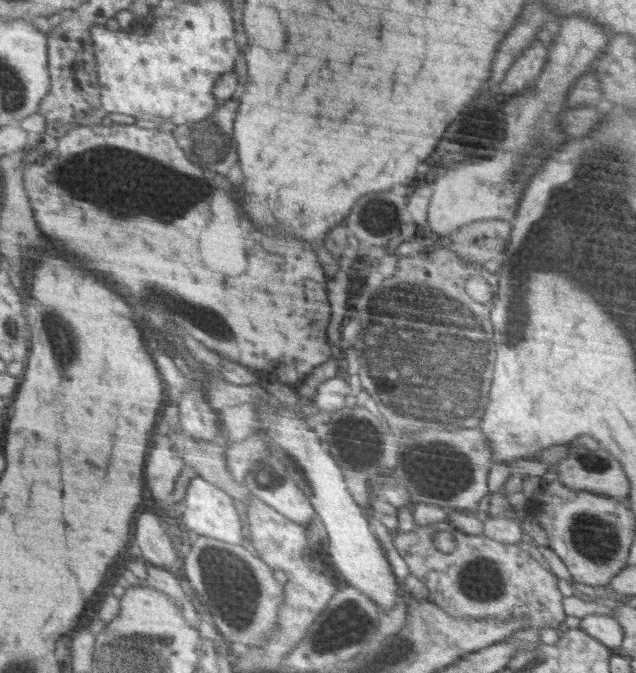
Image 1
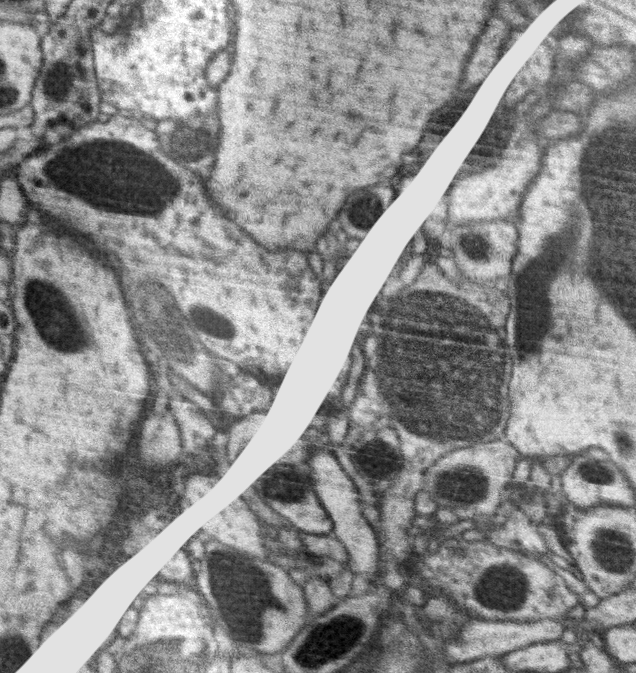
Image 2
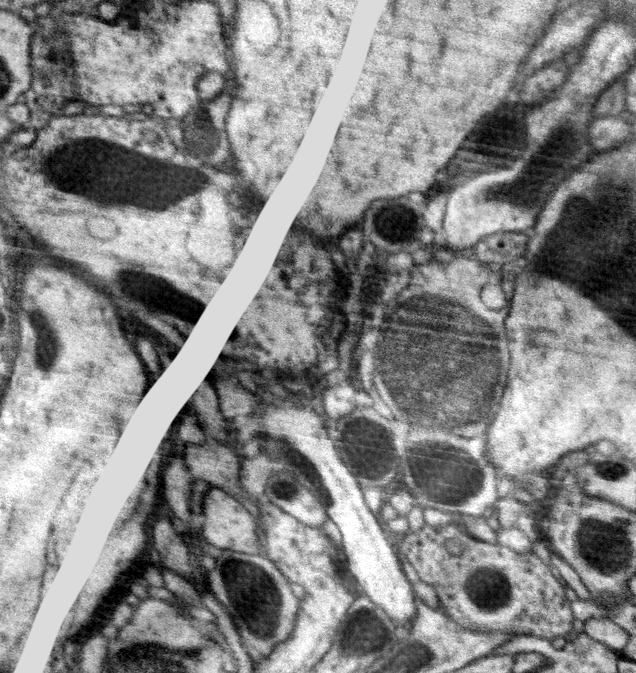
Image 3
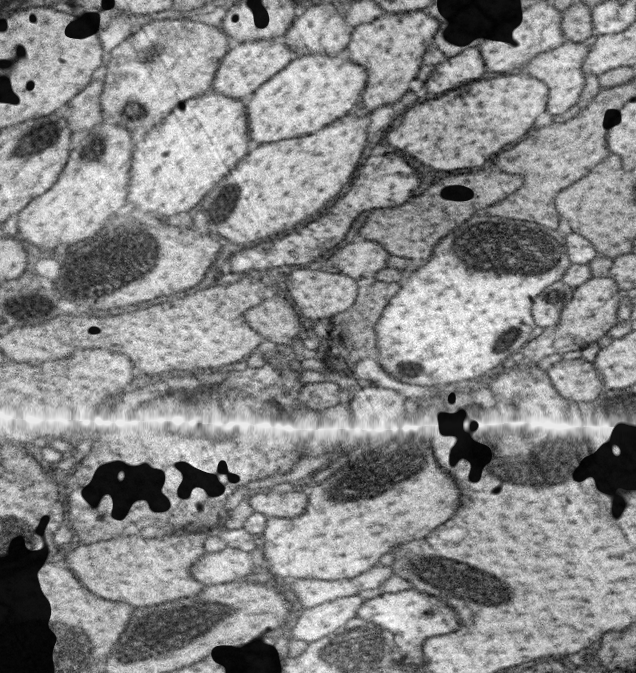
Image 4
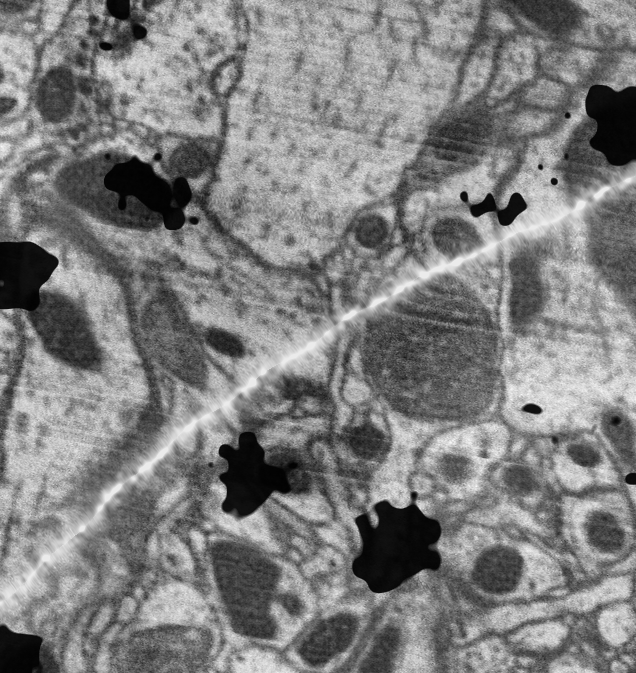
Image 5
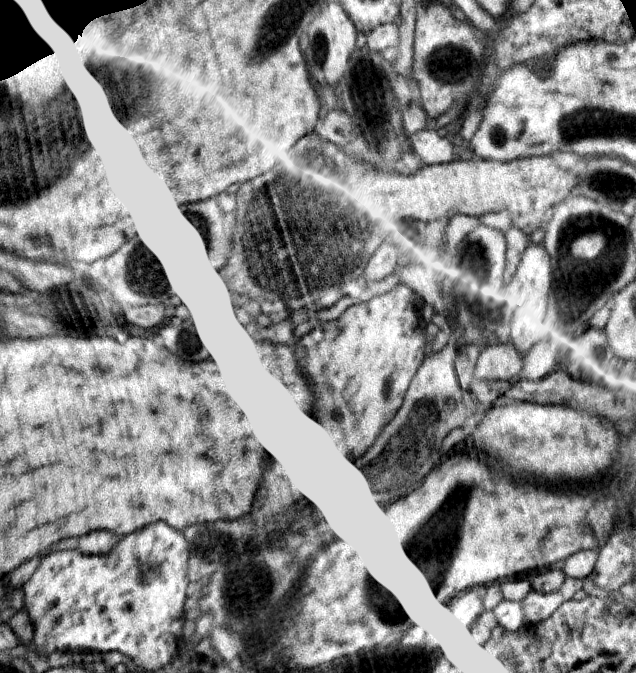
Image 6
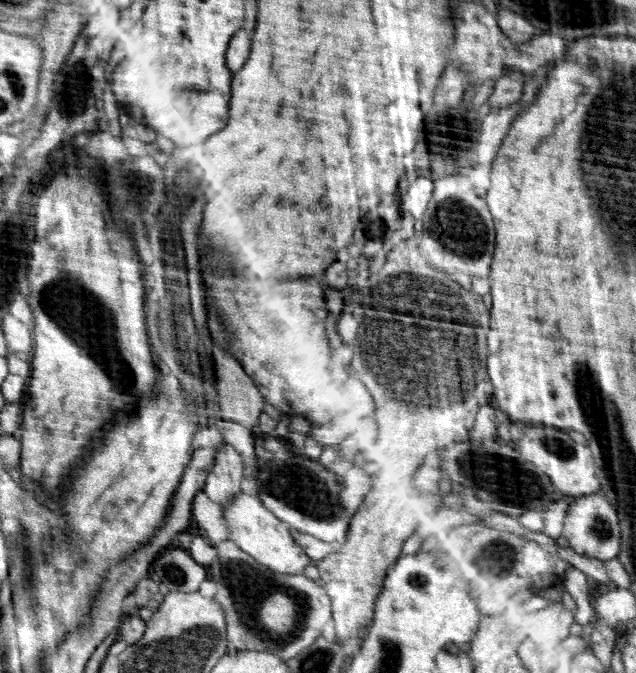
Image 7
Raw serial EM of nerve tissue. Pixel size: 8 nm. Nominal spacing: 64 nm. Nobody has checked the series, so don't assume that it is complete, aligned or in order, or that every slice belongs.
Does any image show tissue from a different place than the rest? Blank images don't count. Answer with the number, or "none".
4

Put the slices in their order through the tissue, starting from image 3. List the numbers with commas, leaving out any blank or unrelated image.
3, 1, 2, 5, 6, 7

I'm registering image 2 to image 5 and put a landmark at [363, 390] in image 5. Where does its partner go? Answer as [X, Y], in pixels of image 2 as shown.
[377, 412]

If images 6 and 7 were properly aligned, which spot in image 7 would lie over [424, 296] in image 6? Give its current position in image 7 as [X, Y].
[315, 427]

